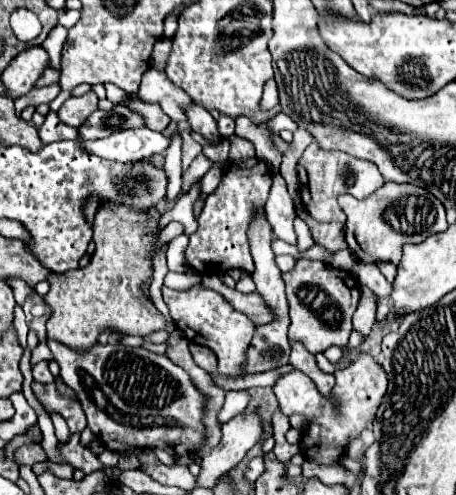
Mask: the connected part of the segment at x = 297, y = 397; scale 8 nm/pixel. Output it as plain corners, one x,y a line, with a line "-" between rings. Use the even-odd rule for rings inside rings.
359,352
349,366
337,368
333,376
335,376
335,386
331,390
331,398
335,398
337,404
333,404
329,396
319,394
315,382
297,370
279,378
273,386
283,414
287,416
303,414
307,418
303,436
299,440
301,454
307,460
325,466
341,464
341,458
347,446
351,444
351,440
355,440
375,420
375,412
387,392
387,374
383,366
367,352

